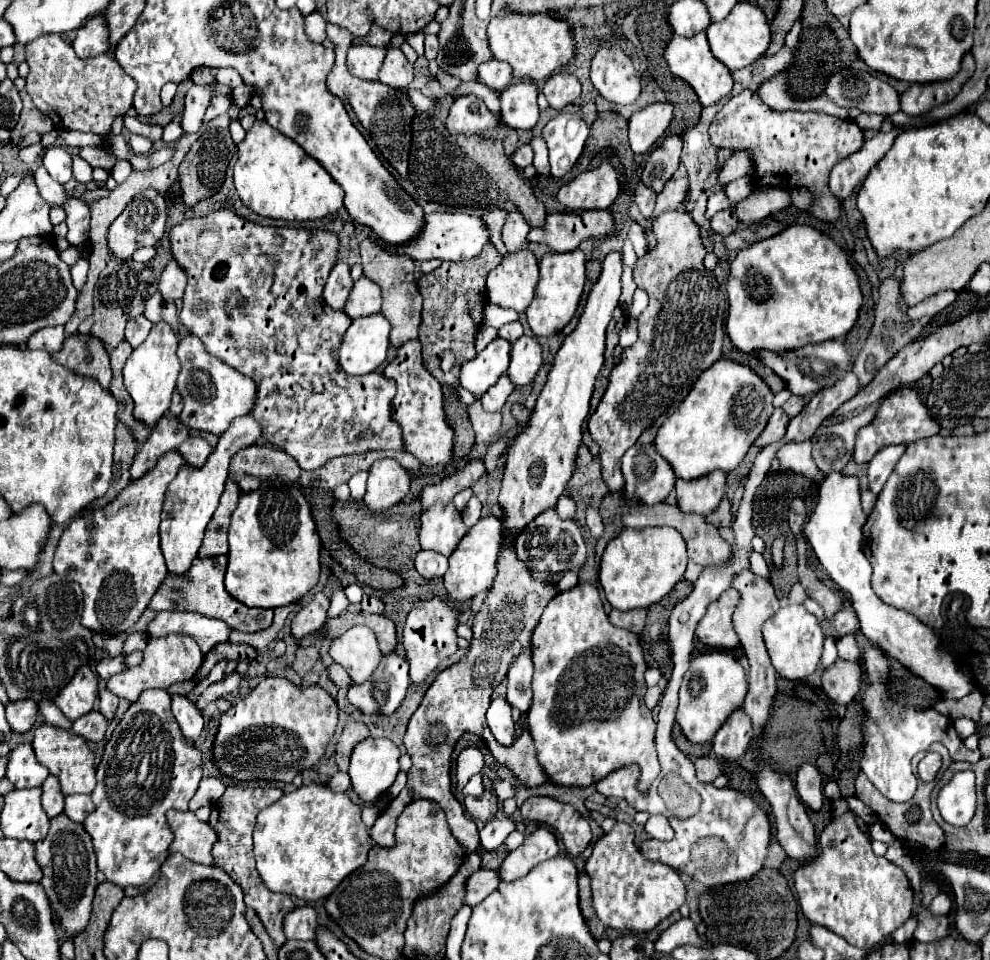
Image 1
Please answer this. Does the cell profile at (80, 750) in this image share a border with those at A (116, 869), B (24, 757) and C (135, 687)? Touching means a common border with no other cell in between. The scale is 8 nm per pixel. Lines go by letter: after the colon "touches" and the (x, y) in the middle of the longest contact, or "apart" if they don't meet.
A: touches (96, 780)
B: touches (38, 760)
C: apart

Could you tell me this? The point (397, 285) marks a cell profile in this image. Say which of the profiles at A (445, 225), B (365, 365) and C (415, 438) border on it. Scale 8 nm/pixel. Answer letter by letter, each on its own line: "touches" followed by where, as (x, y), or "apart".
A: touches (391, 252)
B: touches (389, 326)
C: touches (407, 342)

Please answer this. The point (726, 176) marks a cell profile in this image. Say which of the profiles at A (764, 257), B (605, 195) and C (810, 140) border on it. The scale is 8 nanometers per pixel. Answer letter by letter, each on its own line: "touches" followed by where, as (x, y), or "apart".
A: apart
B: apart
C: touches (749, 160)

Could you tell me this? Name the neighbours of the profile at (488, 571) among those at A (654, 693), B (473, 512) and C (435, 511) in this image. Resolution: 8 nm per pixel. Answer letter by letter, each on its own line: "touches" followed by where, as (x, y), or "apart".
A: apart
B: touches (476, 522)
C: touches (459, 543)

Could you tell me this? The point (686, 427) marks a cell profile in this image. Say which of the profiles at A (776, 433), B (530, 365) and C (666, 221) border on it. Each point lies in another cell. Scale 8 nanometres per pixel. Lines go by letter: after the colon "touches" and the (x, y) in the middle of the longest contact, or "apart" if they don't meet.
A: touches (764, 427)
B: apart
C: touches (693, 384)

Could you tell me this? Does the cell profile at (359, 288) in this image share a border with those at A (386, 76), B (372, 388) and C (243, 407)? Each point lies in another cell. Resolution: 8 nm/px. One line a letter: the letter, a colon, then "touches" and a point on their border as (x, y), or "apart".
A: apart
B: touches (347, 314)
C: apart

